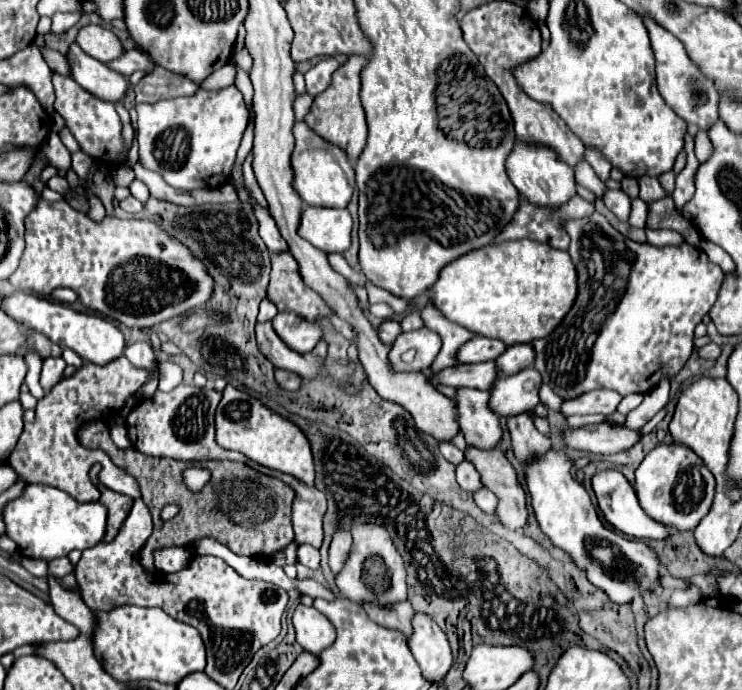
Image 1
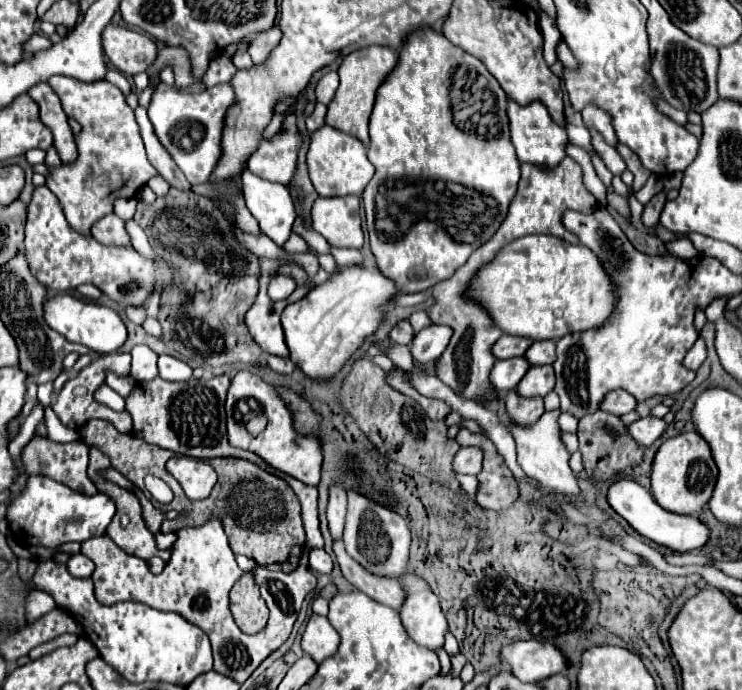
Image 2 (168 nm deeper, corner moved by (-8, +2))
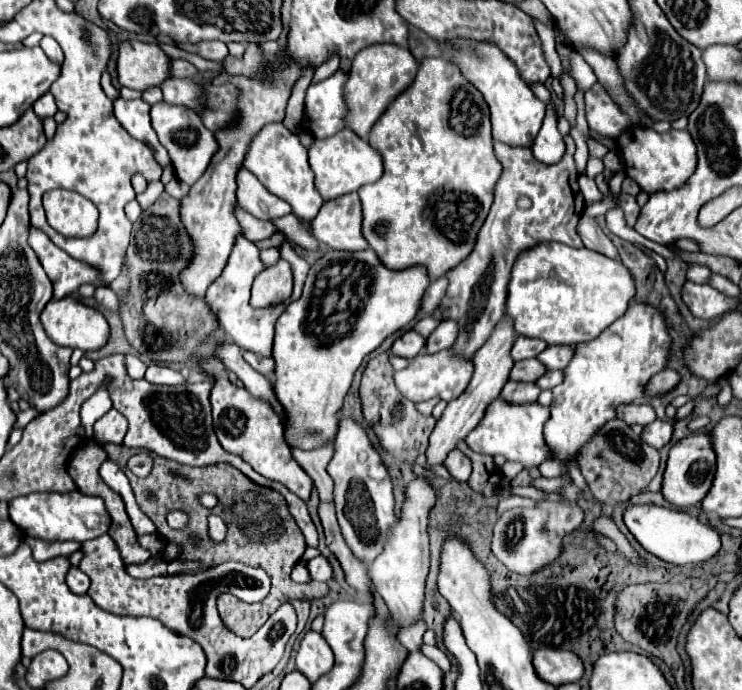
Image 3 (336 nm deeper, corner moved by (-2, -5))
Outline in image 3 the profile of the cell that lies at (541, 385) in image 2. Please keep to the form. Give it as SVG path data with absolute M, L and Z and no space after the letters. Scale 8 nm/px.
M549 370L549 372L545 372L535 384L537 384L541 390L551 390L551 388L555 388L557 384L561 384L561 380L563 380L563 372L561 372L561 370Z

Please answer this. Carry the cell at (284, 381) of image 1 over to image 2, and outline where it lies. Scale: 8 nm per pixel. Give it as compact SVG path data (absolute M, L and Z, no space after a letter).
M267 355L267 365L277 371L277 373L283 373L283 375L289 375L293 373L295 365L289 361L289 359L283 359L283 357L275 357L275 355Z

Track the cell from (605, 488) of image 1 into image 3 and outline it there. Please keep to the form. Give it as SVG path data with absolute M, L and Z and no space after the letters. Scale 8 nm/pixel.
M629 504L623 512L623 520L629 532L647 552L671 564L697 564L715 556L721 548L719 534L713 528L701 524L697 518L691 518L681 510L669 510L655 504Z

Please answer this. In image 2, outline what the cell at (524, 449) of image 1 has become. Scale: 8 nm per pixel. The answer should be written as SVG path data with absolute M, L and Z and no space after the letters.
M517 389L507 391L505 405L511 421L519 425L531 425L543 415L543 397L519 397Z

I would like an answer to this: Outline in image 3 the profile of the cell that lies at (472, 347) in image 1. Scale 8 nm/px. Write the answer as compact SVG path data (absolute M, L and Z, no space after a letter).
M519 336L511 348L511 358L513 360L527 360L527 358L535 358L547 344L535 338L525 338Z

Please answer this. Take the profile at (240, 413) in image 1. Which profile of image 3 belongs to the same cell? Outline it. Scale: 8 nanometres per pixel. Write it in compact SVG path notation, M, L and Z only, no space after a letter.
M209 360L203 364L203 370L215 376L215 384L211 392L211 406L213 406L213 428L215 428L215 434L221 446L231 454L241 456L261 476L277 480L283 486L287 486L293 494L297 494L299 498L309 500L309 494L313 490L311 476L293 460L291 450L283 438L283 426L277 420L277 414L273 412L273 408L269 408L269 404L261 400L253 400L253 396L249 396L249 392L245 392L243 386L229 382L221 362Z

